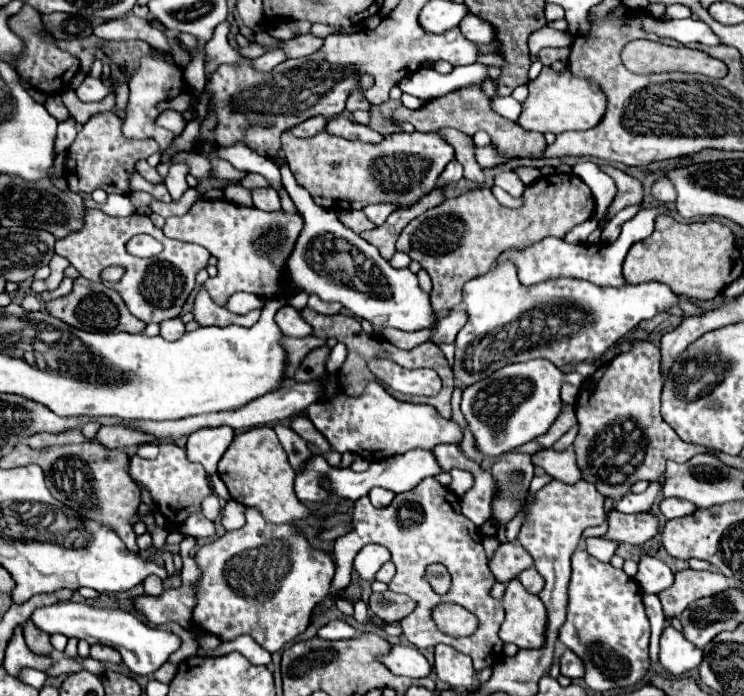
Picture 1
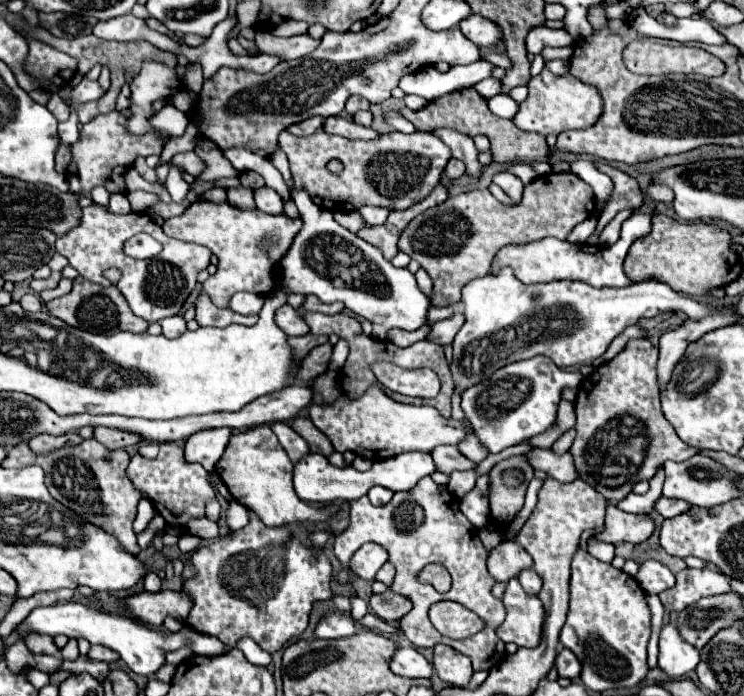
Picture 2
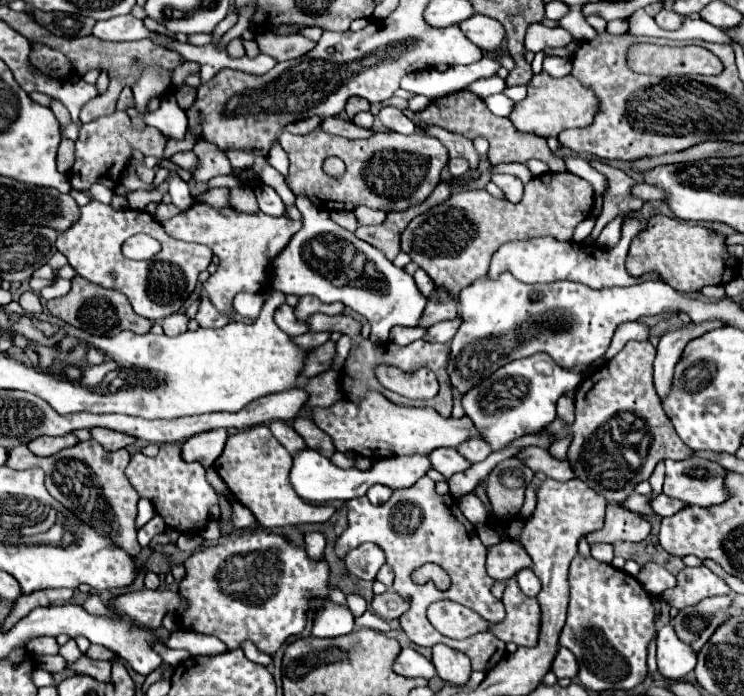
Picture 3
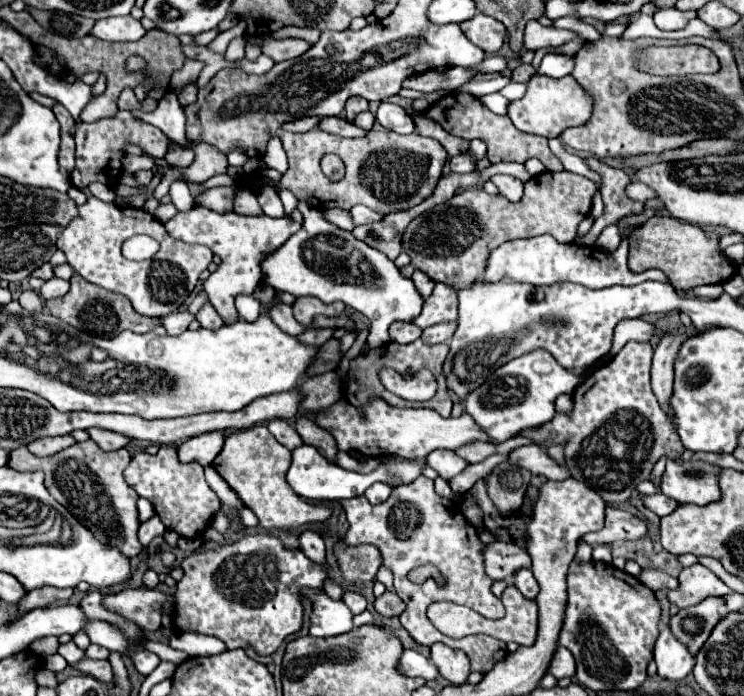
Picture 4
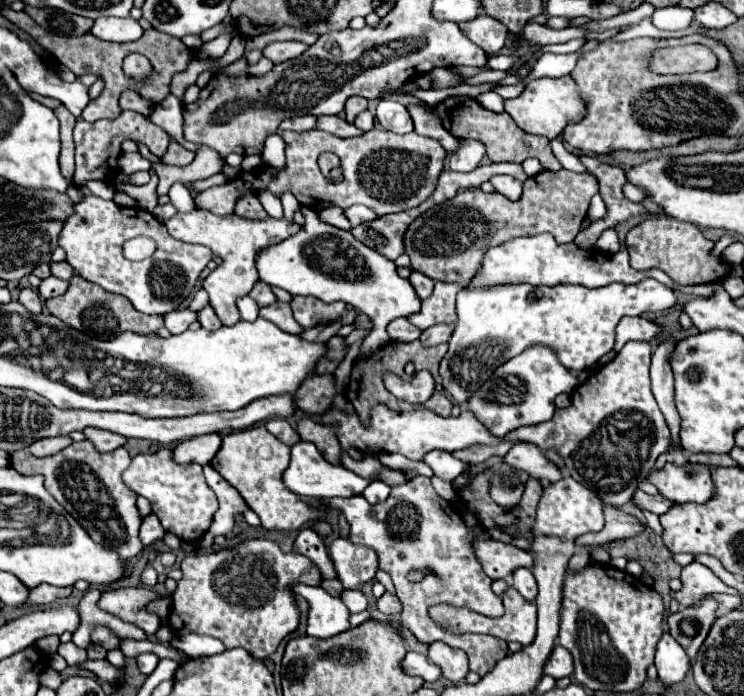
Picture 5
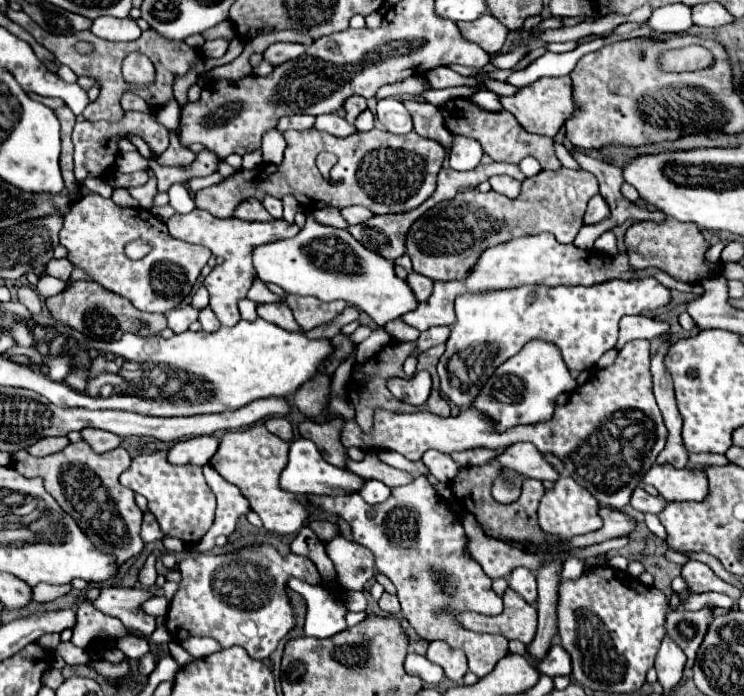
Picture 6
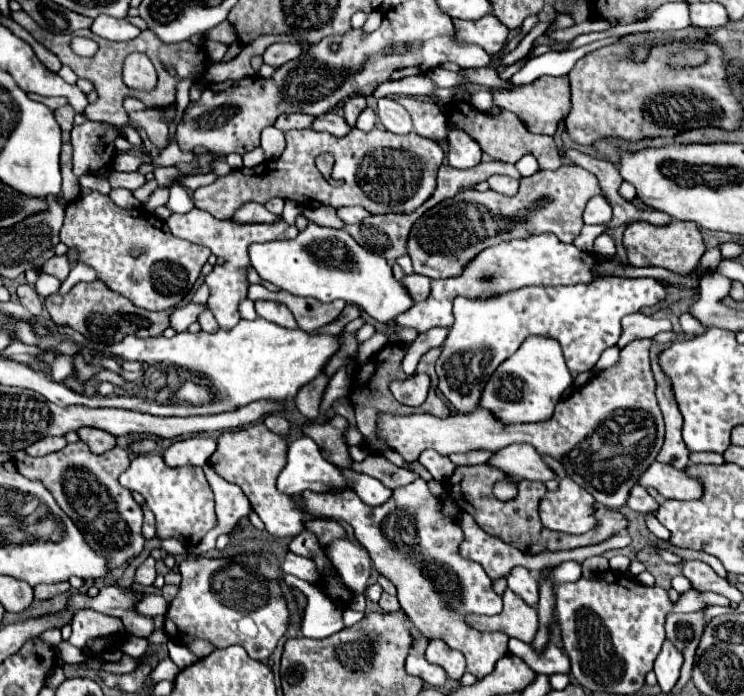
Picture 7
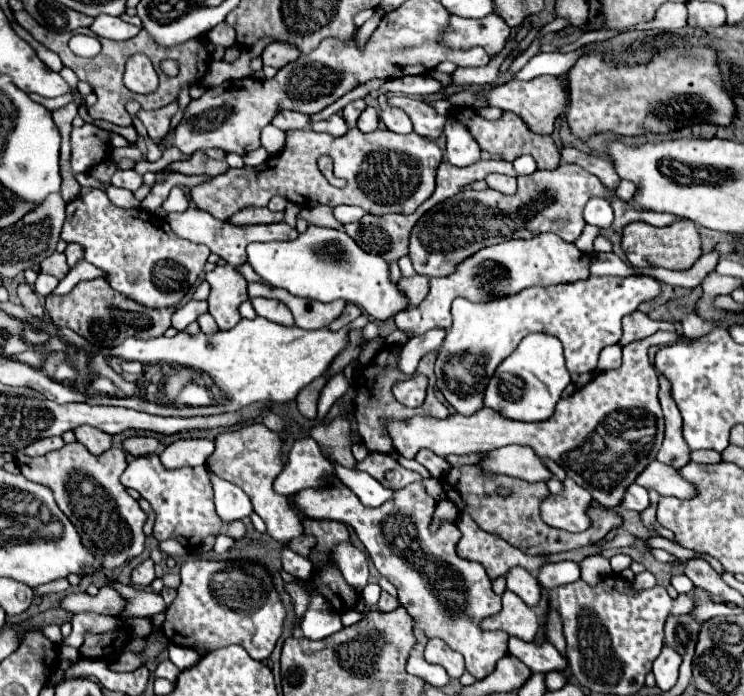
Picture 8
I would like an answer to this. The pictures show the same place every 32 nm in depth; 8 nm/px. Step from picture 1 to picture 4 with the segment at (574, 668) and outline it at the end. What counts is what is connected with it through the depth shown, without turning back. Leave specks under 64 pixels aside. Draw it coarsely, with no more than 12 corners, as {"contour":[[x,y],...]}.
{"contour":[[558,646],[548,674],[558,680],[574,676],[570,650]]}

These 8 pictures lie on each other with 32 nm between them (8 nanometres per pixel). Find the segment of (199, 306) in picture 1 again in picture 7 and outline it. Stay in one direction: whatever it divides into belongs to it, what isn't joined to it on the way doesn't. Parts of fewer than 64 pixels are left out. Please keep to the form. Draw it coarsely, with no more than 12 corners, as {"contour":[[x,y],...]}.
{"contour":[[210,310],[198,316],[198,322],[204,332],[216,332],[214,316]]}

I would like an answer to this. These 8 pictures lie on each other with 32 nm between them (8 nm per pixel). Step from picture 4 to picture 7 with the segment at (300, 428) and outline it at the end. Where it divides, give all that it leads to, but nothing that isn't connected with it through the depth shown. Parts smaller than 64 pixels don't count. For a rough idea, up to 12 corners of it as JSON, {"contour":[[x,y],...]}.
{"contour":[[334,416],[302,428],[334,466],[350,468],[348,420]]}

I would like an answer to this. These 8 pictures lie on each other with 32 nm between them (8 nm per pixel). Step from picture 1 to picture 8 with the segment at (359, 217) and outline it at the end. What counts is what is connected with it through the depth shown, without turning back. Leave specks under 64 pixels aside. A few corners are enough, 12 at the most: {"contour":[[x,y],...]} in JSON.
{"contour":[[330,206],[302,208],[296,218],[316,226],[340,228]]}

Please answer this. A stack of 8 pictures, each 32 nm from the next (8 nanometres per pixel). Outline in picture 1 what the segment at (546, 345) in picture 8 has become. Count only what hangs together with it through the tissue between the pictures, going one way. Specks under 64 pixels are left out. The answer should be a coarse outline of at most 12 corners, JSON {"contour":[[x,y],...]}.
{"contour":[[546,358],[508,364],[462,392],[480,452],[498,456],[544,434],[562,384]]}

